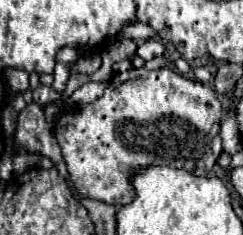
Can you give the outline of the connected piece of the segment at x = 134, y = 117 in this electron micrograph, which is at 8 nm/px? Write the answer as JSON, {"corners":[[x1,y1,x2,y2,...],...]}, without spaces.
{"corners":[[170,67,132,68,125,75,119,83,114,75,98,101,78,113,64,113,54,123,54,135,78,195,116,207,128,205,136,197,130,179,138,169,166,165,206,175,222,153,222,107,210,87,190,81]]}

